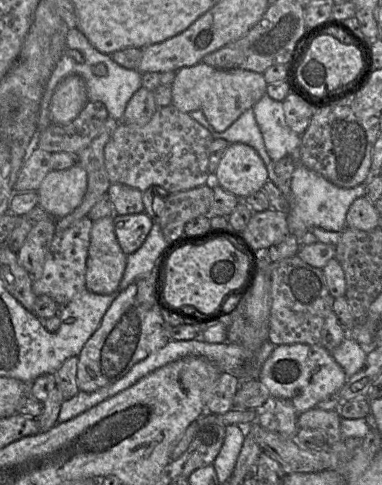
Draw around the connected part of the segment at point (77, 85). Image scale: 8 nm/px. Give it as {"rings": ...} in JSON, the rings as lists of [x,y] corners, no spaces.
{"rings":[[[79,75],[65,78],[56,88],[50,105],[52,124],[67,125],[75,120],[88,103],[87,87]]]}

